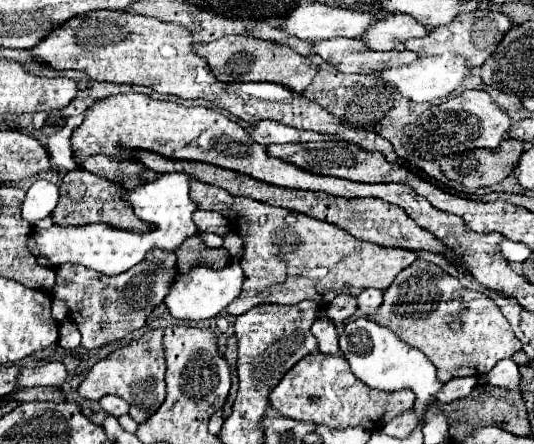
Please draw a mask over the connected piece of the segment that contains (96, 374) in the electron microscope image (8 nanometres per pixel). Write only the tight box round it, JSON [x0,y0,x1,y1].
[79,329,165,423]

